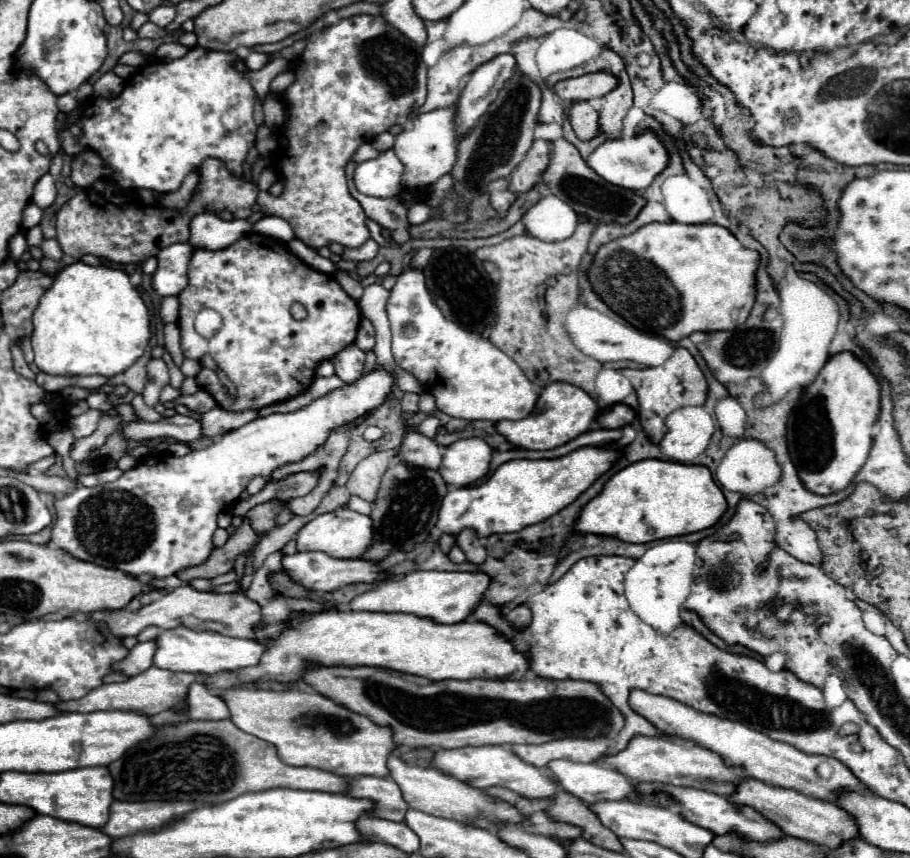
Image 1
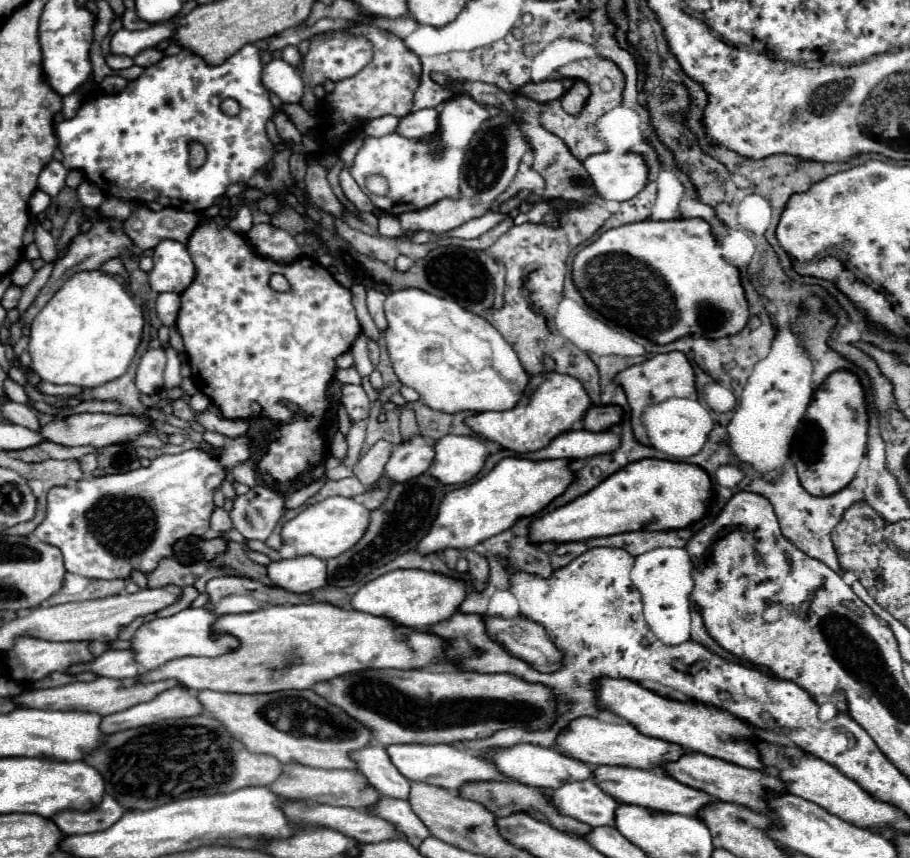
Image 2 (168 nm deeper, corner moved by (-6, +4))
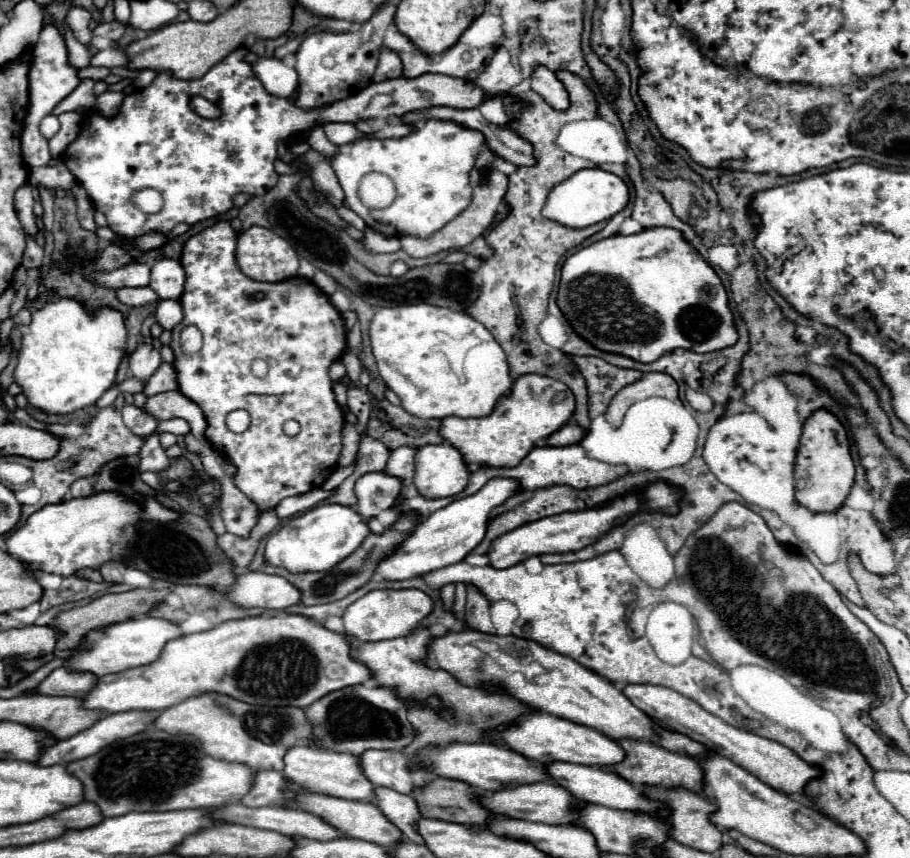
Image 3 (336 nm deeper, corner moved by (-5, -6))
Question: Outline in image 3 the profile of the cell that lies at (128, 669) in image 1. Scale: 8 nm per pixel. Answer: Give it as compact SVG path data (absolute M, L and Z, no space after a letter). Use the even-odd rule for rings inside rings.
M55 668L37 688L35 694L43 696L83 696L87 690L91 690L91 682L95 682L97 676L93 674L71 674L63 668Z

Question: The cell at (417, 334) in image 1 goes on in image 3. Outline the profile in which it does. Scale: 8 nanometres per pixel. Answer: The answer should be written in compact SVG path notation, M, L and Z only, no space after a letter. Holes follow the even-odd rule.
M427 302L379 308L371 320L369 338L379 376L401 398L401 406L419 418L479 418L483 414L491 414L495 398L511 390L513 378L509 374L503 348L481 322L467 316L465 312L431 306Z

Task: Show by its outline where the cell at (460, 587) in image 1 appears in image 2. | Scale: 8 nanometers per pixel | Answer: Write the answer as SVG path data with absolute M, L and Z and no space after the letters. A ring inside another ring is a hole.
M394 570L384 576L378 576L364 584L352 598L352 608L376 616L390 616L404 628L426 628L438 622L448 620L460 610L460 604L466 598L466 582L450 578L438 572L424 570Z

